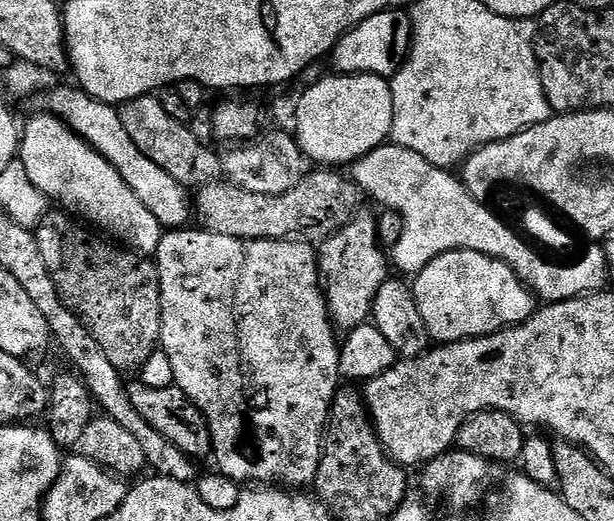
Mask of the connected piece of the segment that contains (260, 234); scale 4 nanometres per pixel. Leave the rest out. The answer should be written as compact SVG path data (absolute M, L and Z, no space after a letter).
M313 169L308 175L282 195L251 193L228 181L214 181L198 190L195 195L195 211L203 222L204 230L214 231L236 239L292 239L304 237L309 241L324 241L351 222L354 215L362 210L360 199L363 192L348 174L340 175L337 169Z

